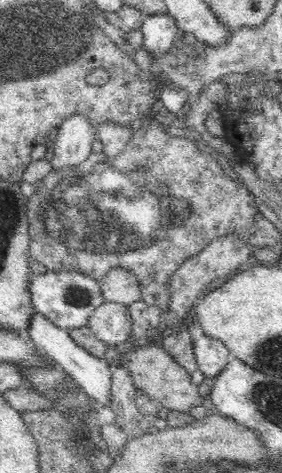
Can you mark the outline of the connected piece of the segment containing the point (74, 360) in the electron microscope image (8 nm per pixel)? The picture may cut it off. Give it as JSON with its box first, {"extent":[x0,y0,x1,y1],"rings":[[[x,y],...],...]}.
{"extent":[26,313,111,409],"rings":[[[33,313],[31,323],[26,332],[35,343],[38,351],[43,351],[54,363],[59,364],[64,371],[74,380],[94,404],[94,409],[111,408],[111,367],[105,359],[99,359],[85,351],[71,339],[68,330],[61,329],[51,323],[44,315]]]}

